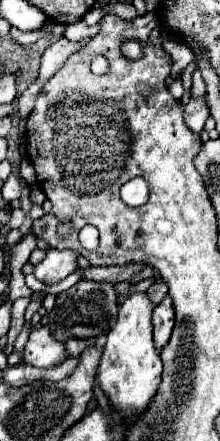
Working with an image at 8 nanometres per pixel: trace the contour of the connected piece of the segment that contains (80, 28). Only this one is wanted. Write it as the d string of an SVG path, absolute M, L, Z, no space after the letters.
M76 22L76 24L70 24L66 26L66 32L64 36L72 42L82 42L84 38L92 38L100 32L100 24L94 24L94 26L86 26L84 22Z

